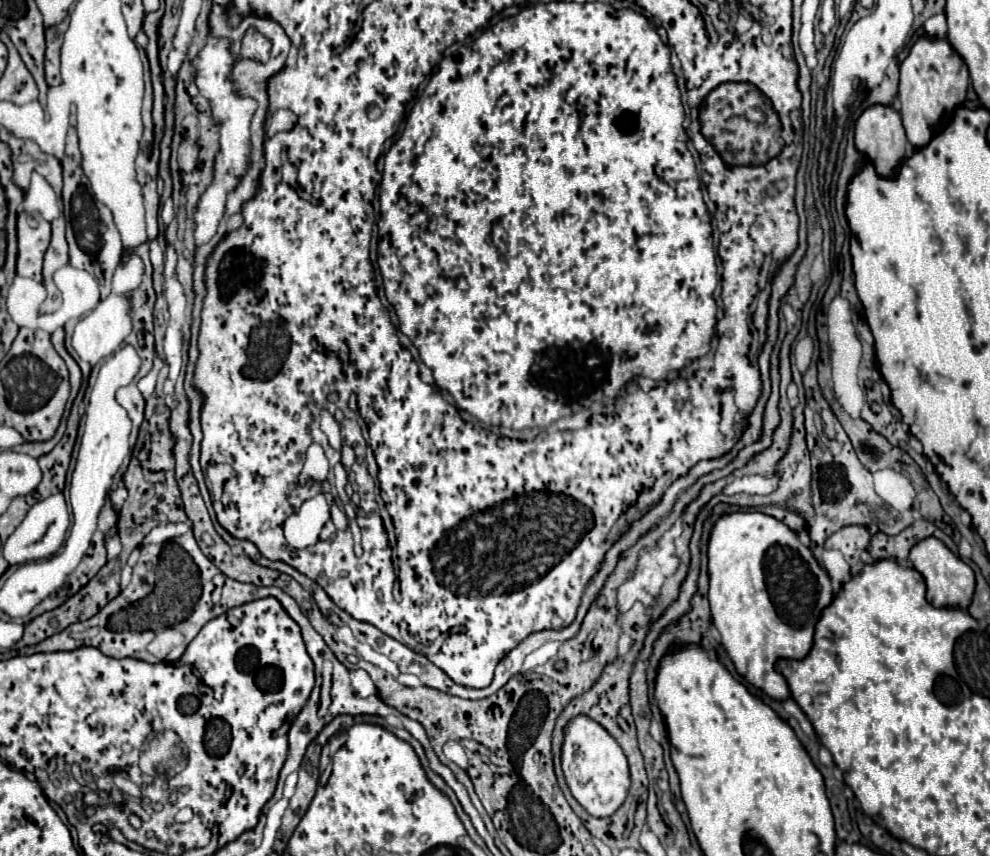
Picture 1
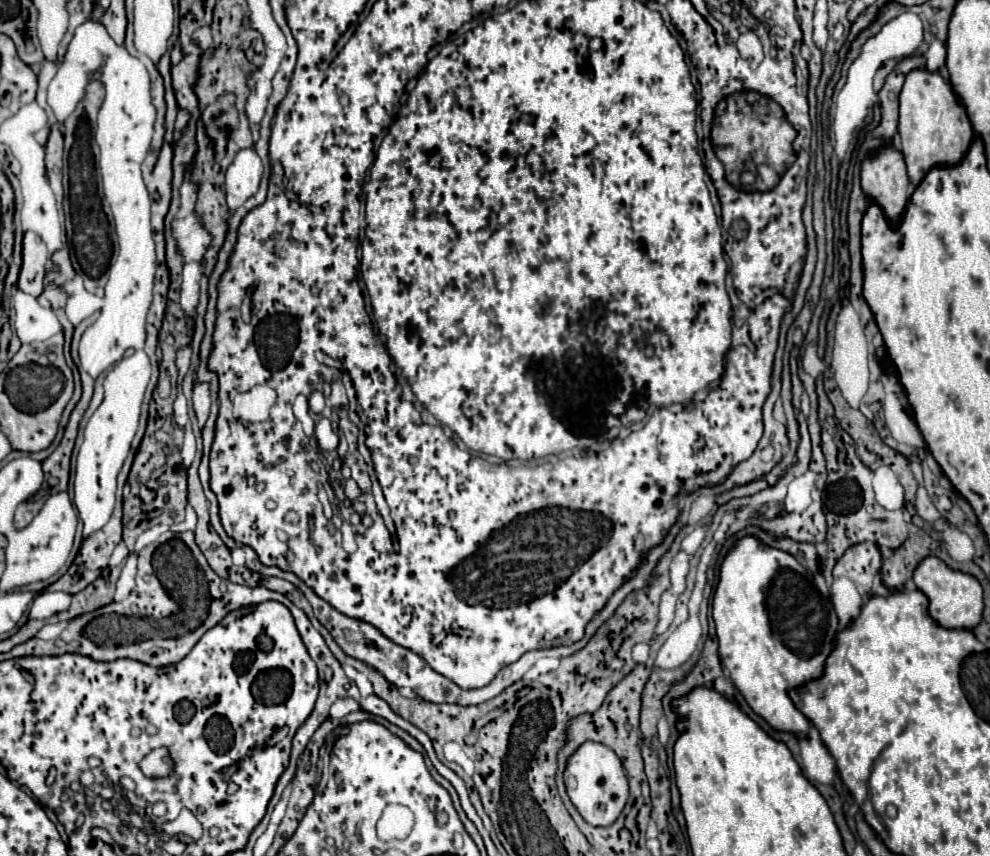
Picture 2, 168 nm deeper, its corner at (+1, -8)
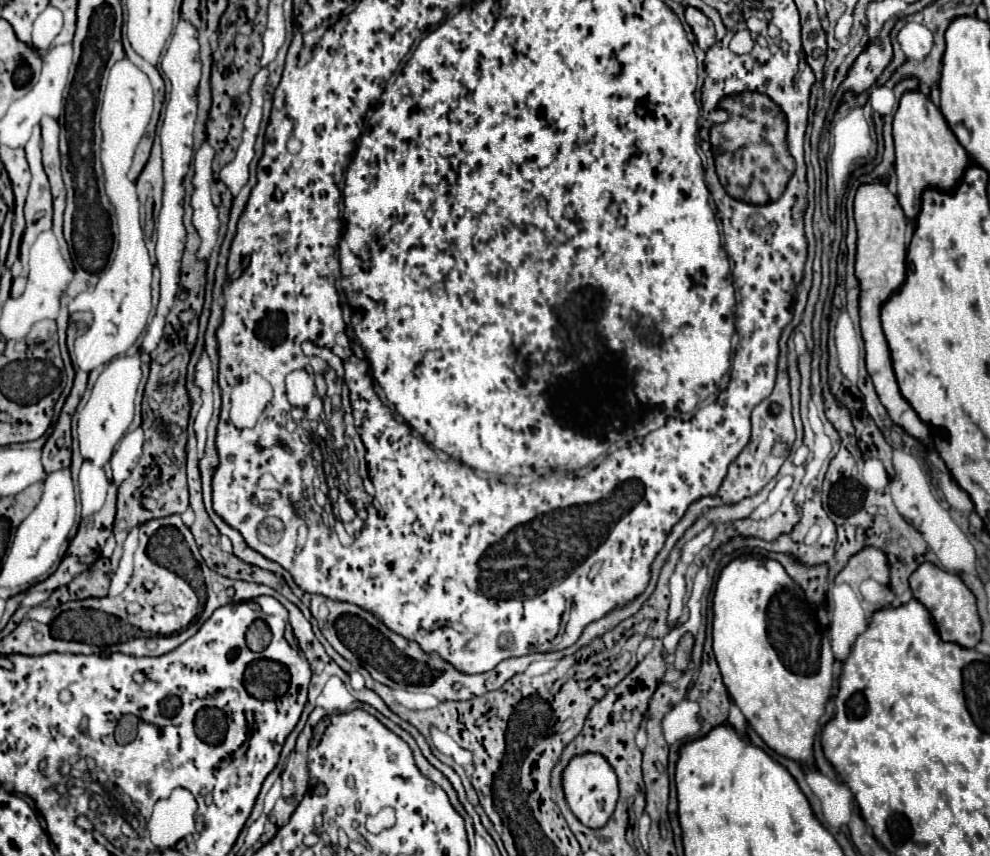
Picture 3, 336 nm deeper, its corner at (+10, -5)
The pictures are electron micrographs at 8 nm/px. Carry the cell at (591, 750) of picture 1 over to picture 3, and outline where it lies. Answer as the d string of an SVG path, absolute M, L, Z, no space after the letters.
M599 753L575 755L569 761L569 765L563 771L563 791L565 791L565 799L571 807L571 811L575 813L575 817L591 829L599 829L609 821L609 817L615 811L617 797L619 797L617 775L615 775L613 767L609 765L609 761Z

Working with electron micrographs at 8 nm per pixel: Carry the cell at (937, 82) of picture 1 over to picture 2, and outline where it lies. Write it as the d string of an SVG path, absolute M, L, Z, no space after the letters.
M912 70L906 76L902 94L899 94L898 132L902 138L902 156L908 166L908 178L914 186L922 182L922 176L934 166L958 164L970 148L974 130L970 134L970 120L964 106L958 102L952 86L942 80L938 72Z

